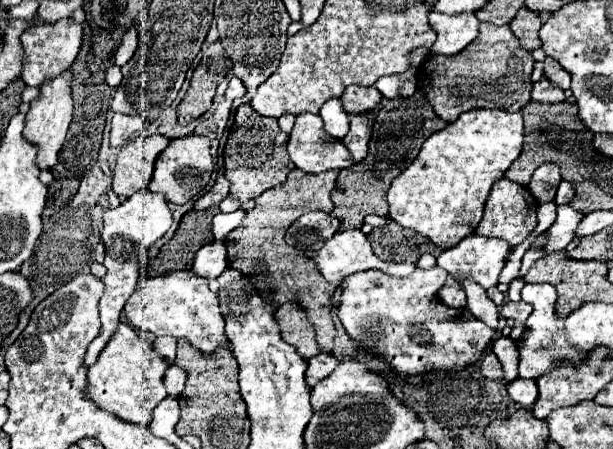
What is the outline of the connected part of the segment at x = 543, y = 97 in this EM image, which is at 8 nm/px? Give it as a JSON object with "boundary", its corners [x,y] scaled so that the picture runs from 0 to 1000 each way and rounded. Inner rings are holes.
{"boundary":[[[886,167],[883,180],[869,185],[866,220],[869,225],[883,225],[883,229],[912,229],[912,225],[922,225],[922,203],[905,194],[905,189],[899,189],[896,176]]]}

